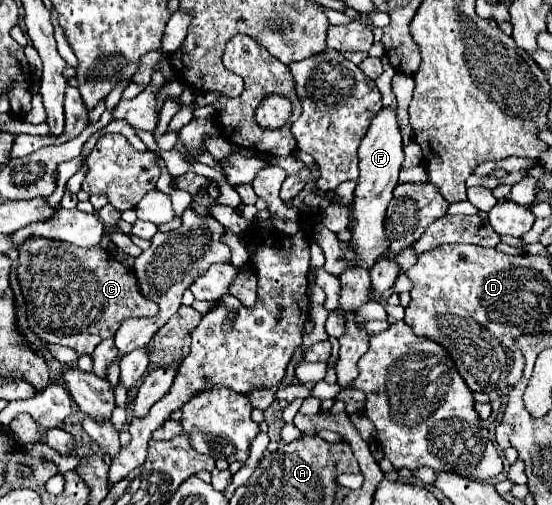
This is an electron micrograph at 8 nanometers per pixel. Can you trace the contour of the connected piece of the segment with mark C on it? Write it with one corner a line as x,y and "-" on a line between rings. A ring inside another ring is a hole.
31,237
23,245
19,245
19,265
17,277
21,285
21,293
27,305
27,321
29,329
43,339
45,343
57,343
71,347
77,355
89,355
103,339
113,339
117,327
127,317
153,316
157,313
157,305
144,298
137,289
137,279
131,269
113,259
113,255
105,249
97,247
75,247
71,243
63,243
57,239
37,239

